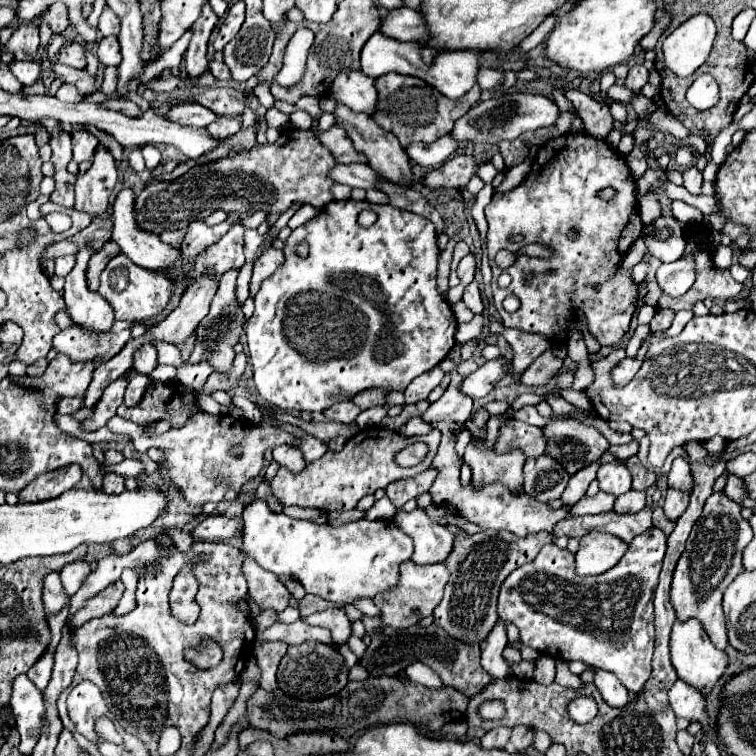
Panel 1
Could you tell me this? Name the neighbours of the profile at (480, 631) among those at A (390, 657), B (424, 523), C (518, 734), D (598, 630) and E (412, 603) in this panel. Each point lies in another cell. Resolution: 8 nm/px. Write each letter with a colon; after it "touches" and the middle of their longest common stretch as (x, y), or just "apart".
A: touches (455, 637)
B: touches (451, 550)
C: apart
D: touches (511, 572)
E: touches (444, 587)

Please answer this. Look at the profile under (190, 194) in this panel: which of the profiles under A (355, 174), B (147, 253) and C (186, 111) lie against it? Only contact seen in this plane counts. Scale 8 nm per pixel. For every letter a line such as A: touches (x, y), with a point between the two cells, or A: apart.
A: touches (328, 173)
B: touches (137, 222)
C: apart

